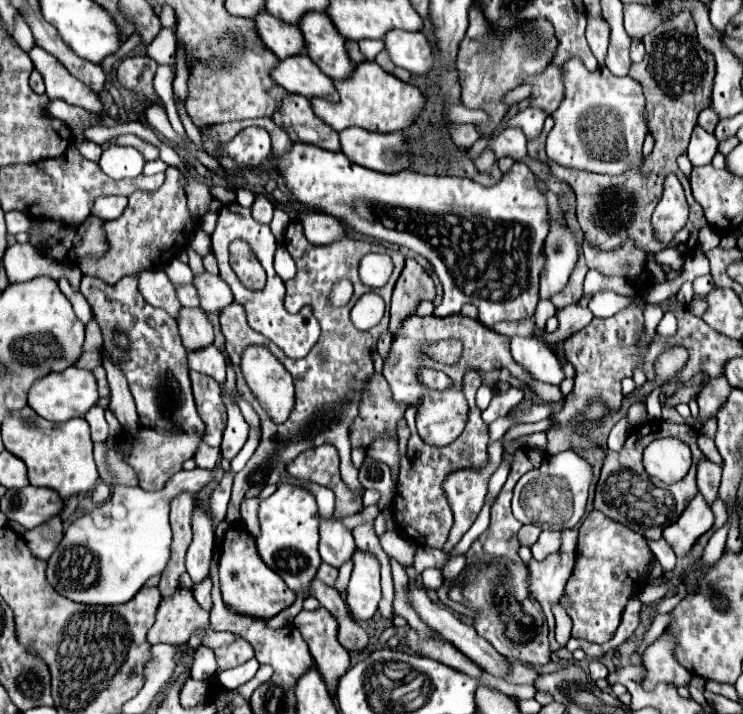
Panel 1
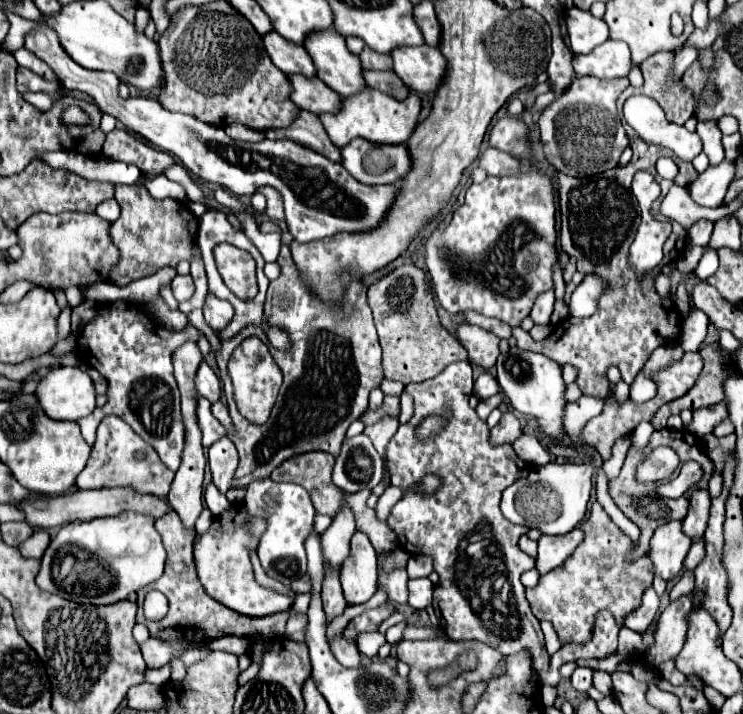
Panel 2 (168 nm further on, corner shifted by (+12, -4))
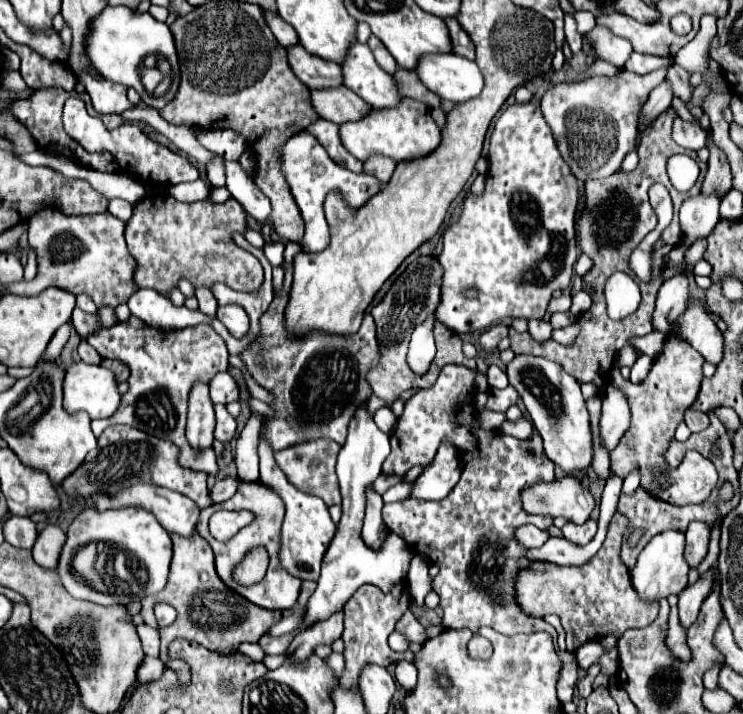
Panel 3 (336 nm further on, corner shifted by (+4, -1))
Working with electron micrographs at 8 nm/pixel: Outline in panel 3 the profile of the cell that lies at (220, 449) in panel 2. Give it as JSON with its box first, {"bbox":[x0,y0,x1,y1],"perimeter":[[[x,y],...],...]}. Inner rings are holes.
{"bbox":[210,477,238,503],"perimeter":[[[226,477],[220,483],[214,483],[214,489],[210,491],[210,497],[214,503],[222,503],[230,499],[238,489],[238,477]]]}

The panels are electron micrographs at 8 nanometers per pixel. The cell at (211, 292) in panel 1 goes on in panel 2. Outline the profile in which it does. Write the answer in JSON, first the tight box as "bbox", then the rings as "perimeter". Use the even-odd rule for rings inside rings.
{"bbox":[204,296,232,332],"perimeter":[[[208,296],[204,304],[204,320],[214,332],[224,330],[228,326],[228,320],[232,320],[232,304],[216,296]]]}

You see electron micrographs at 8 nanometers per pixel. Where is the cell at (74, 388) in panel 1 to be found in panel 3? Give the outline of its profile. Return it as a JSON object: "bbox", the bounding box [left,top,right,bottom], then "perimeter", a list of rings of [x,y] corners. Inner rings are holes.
{"bbox":[64,361,120,419],"perimeter":[[[84,361],[66,367],[64,409],[68,413],[86,411],[90,419],[110,417],[120,403],[114,373]]]}

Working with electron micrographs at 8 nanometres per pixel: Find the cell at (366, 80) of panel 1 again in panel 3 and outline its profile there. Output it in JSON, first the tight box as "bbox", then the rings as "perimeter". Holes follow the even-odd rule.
{"bbox":[340,99,440,161],"perimeter":[[[402,99],[396,107],[390,109],[370,109],[360,121],[348,121],[340,125],[342,145],[360,161],[368,159],[372,153],[386,155],[394,161],[416,159],[434,151],[440,143],[440,127],[430,115],[430,107],[422,101]]]}

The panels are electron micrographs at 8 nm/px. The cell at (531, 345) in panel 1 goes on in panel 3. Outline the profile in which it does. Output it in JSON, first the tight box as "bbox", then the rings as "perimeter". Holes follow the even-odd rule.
{"bbox":[508,355,592,473],"perimeter":[[[516,355],[508,367],[508,381],[520,393],[532,425],[544,439],[544,453],[550,461],[560,465],[564,473],[574,469],[582,471],[592,463],[592,433],[580,383],[564,371],[564,367],[552,359],[536,355]]]}

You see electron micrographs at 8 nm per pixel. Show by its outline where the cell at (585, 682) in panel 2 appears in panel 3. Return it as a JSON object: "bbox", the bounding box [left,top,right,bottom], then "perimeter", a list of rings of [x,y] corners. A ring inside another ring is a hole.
{"bbox":[578,667,598,697],"perimeter":[[[598,667],[596,669],[588,669],[586,671],[586,675],[578,681],[578,693],[582,695],[582,697],[588,697],[590,693],[592,693],[592,689],[594,689],[594,677],[598,675]]]}

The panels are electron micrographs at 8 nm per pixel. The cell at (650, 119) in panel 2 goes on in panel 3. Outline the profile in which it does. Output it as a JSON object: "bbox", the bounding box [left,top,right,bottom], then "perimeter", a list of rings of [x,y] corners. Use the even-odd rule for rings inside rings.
{"bbox":[672,119,708,151],"perimeter":[[[676,119],[674,127],[672,127],[672,141],[684,149],[692,149],[698,151],[702,147],[706,147],[706,137],[708,133],[704,129],[700,129],[698,121],[688,123],[684,119]]]}

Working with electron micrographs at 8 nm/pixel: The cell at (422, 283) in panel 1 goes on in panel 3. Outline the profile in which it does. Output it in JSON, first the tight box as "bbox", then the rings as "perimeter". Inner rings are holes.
{"bbox":[368,257,476,407],"perimeter":[[[420,257],[416,263],[410,263],[406,267],[406,271],[392,283],[392,287],[388,289],[384,299],[370,311],[374,321],[376,321],[376,327],[378,327],[382,359],[380,359],[380,365],[376,369],[372,369],[372,373],[368,373],[368,381],[372,385],[374,395],[384,399],[388,407],[392,407],[392,403],[410,387],[414,387],[414,389],[432,387],[436,383],[436,377],[440,375],[440,369],[444,365],[448,365],[448,363],[456,363],[456,365],[470,363],[470,369],[476,367],[476,361],[468,359],[464,355],[460,336],[448,329],[446,325],[442,325],[440,321],[434,323],[435,342],[436,347],[438,347],[438,353],[436,353],[434,361],[430,363],[430,369],[424,375],[416,375],[408,367],[406,353],[408,353],[410,335],[416,329],[416,325],[424,323],[424,319],[428,319],[430,315],[436,313],[436,309],[440,305],[440,285],[442,285],[442,269],[440,269],[438,259],[434,259],[434,257]]]}

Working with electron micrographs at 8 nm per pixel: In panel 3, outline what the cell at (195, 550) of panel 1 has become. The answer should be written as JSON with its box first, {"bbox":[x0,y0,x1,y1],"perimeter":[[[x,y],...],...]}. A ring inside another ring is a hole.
{"bbox":[186,381,214,451],"perimeter":[[[196,381],[190,399],[188,399],[188,425],[186,439],[196,451],[204,451],[212,447],[214,433],[214,407],[208,395],[208,385],[204,381]]]}

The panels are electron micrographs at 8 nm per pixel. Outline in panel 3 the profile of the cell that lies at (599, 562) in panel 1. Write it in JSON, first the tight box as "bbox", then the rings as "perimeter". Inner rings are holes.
{"bbox":[516,511,658,653],"perimeter":[[[616,511],[610,521],[604,545],[586,565],[560,569],[552,563],[532,563],[528,571],[520,571],[520,577],[516,581],[516,595],[522,609],[534,617],[544,617],[546,613],[558,615],[566,631],[566,645],[570,653],[590,639],[606,637],[612,633],[616,637],[622,637],[624,631],[646,627],[656,619],[658,603],[640,599],[640,595],[632,587],[626,565],[620,561],[622,537],[628,529],[628,519],[620,511]]]}

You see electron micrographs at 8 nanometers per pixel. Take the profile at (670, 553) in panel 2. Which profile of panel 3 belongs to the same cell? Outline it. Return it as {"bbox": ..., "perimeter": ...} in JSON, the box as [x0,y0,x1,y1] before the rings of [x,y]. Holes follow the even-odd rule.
{"bbox":[630,531,688,601],"perimeter":[[[664,531],[660,535],[656,535],[646,547],[644,551],[638,555],[638,561],[634,565],[634,569],[630,571],[632,577],[632,585],[638,591],[638,595],[646,601],[656,601],[660,597],[668,597],[670,593],[678,595],[686,585],[688,585],[688,563],[684,559],[684,533],[682,531]]]}

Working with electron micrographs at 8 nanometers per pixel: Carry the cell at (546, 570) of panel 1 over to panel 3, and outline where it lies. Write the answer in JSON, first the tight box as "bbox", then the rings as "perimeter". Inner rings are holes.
{"bbox":[562,519,596,545],"perimeter":[[[588,519],[588,523],[584,523],[584,525],[566,523],[562,527],[562,535],[564,535],[564,539],[568,539],[574,545],[586,545],[596,535],[596,521]]]}

